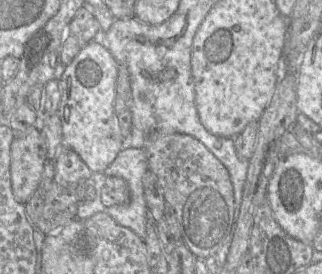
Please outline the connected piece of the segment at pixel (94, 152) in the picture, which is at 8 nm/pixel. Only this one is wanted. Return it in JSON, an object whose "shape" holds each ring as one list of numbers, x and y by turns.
{"shape":[[93,40,75,56,69,65,61,68,58,75,60,104,57,114,62,125,63,144,76,152,93,174,103,173,122,149,123,136,115,113,118,65,101,41]]}

